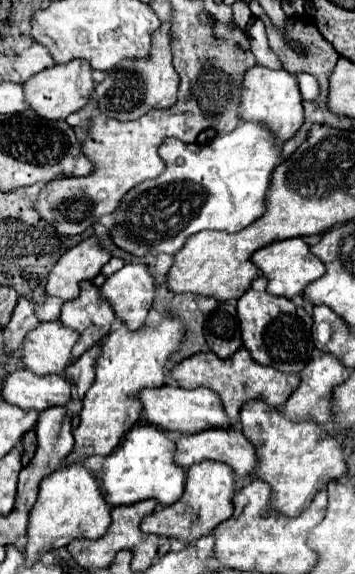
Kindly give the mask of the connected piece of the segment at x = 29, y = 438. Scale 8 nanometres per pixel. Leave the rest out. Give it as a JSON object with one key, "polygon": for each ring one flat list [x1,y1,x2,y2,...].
{"polygon":[[34,430,26,432,26,434,24,434,24,438,22,438,22,442,24,442,22,464,28,464,28,462,32,460,32,456,34,456,34,452,36,452,36,434,34,434]]}

